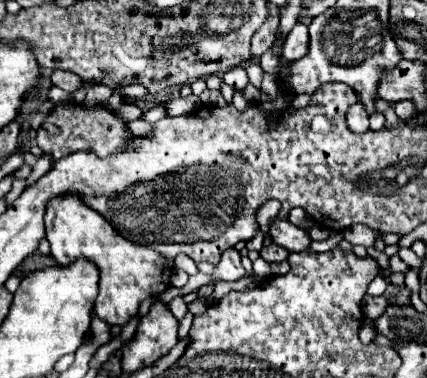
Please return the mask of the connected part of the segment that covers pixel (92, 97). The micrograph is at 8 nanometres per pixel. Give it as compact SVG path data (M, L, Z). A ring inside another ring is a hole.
M100 84L100 86L94 86L94 88L90 88L90 90L88 90L88 94L86 94L86 102L88 102L88 104L108 102L108 98L110 98L110 96L112 96L112 90L110 90L108 86Z

